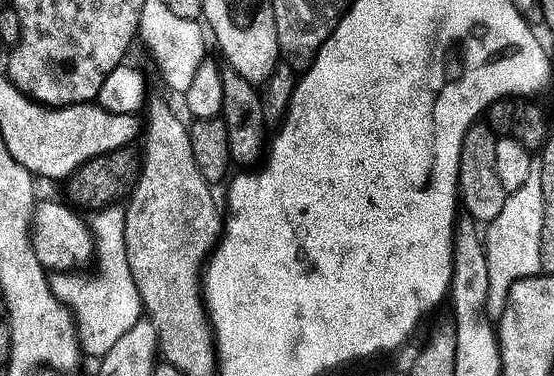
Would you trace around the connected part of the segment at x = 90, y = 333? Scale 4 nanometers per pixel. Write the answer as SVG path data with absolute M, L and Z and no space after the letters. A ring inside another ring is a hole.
M108 243L99 247L99 260L105 273L93 276L88 280L82 274L57 274L52 277L53 293L61 299L62 304L73 314L77 321L77 337L81 339L81 347L86 357L102 358L114 349L123 334L127 334L143 319L141 299L137 296L137 287L132 278L125 273L129 271L129 263L123 254L117 254Z

